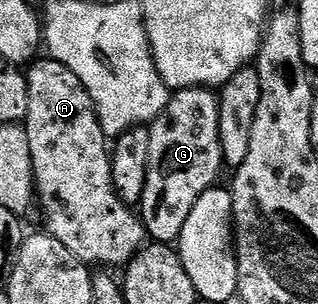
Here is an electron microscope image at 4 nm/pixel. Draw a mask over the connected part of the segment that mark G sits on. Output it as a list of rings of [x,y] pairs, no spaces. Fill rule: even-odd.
[[[182,88],[173,91],[164,107],[164,113],[153,120],[150,134],[150,158],[146,170],[146,190],[138,205],[138,215],[144,222],[144,231],[155,243],[175,245],[182,234],[182,226],[186,226],[186,218],[190,218],[190,210],[194,210],[194,202],[206,194],[206,190],[217,183],[220,168],[224,164],[224,155],[218,134],[218,110],[220,102],[215,91],[206,88]]]

